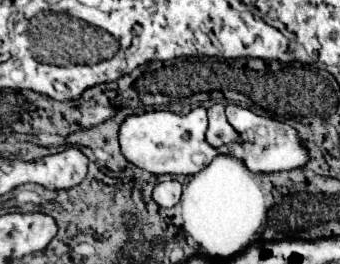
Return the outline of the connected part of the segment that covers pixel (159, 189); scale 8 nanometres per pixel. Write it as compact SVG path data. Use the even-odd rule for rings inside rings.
M165 181L159 183L153 191L153 199L159 203L159 207L173 207L181 199L181 183L179 181Z

